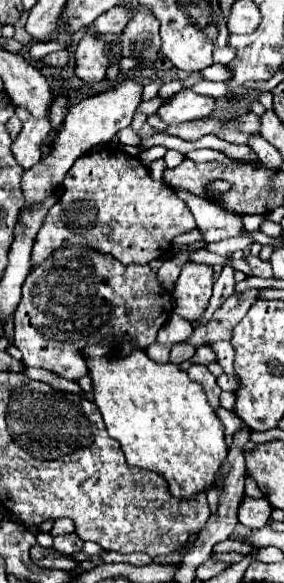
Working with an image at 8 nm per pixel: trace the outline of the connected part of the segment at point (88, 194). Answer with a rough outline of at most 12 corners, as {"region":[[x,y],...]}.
{"region":[[120,148],[72,164],[34,244],[122,264],[166,256],[194,216]]}

